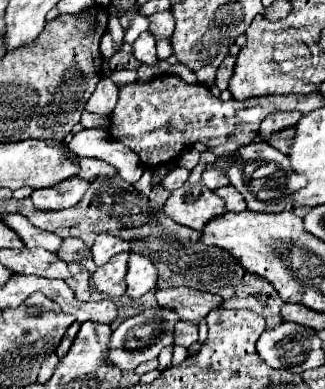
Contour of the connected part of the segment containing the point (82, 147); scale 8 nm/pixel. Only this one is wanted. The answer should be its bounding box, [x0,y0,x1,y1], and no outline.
[68,129,144,184]

